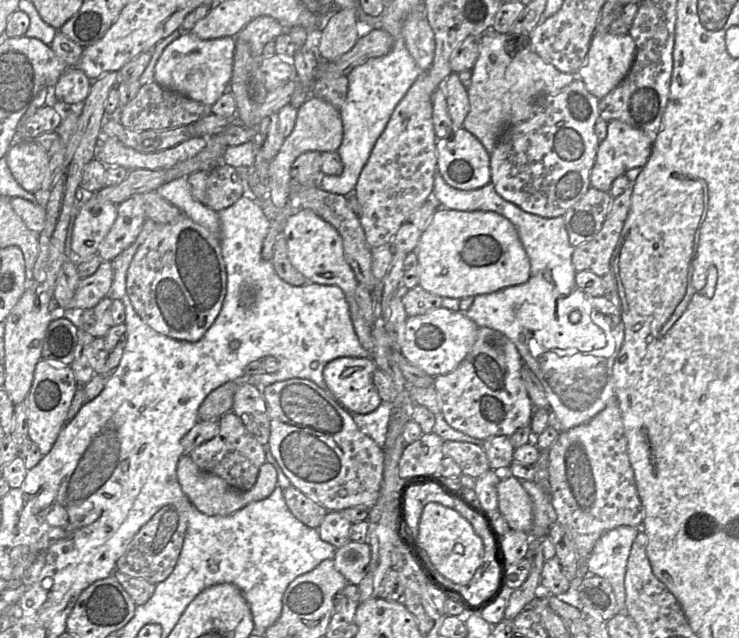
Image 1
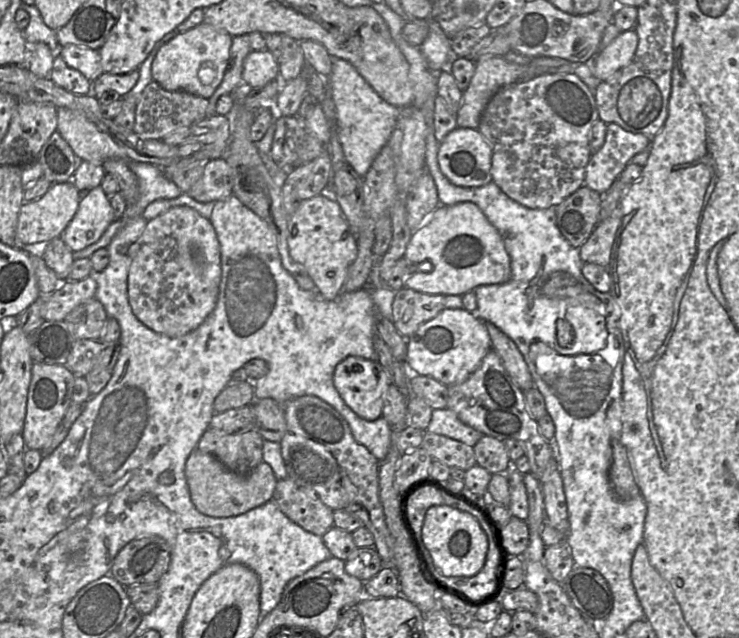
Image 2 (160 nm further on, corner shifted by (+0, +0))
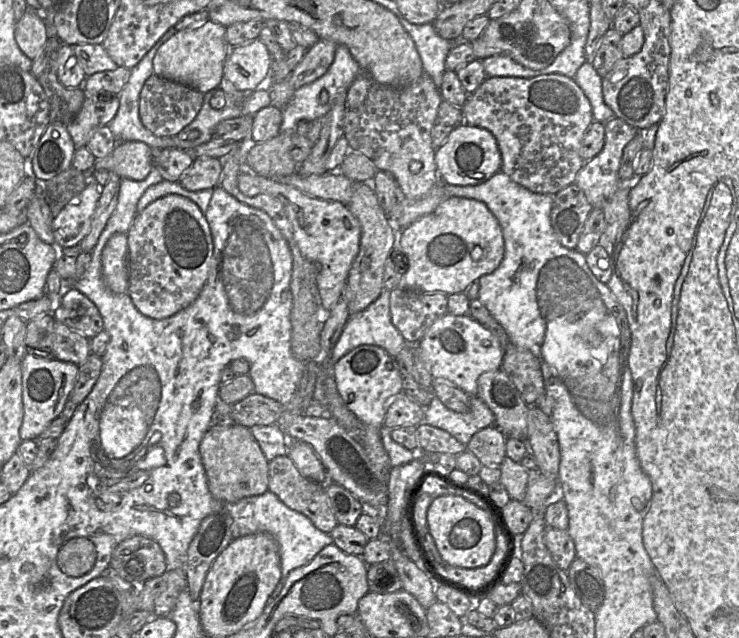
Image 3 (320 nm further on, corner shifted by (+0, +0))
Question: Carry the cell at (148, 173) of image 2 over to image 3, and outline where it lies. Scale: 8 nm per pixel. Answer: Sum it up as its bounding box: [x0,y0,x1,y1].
[93,166,163,250]

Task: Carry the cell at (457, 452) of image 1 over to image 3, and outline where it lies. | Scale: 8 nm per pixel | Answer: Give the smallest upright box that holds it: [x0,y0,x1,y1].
[416,424,467,456]

